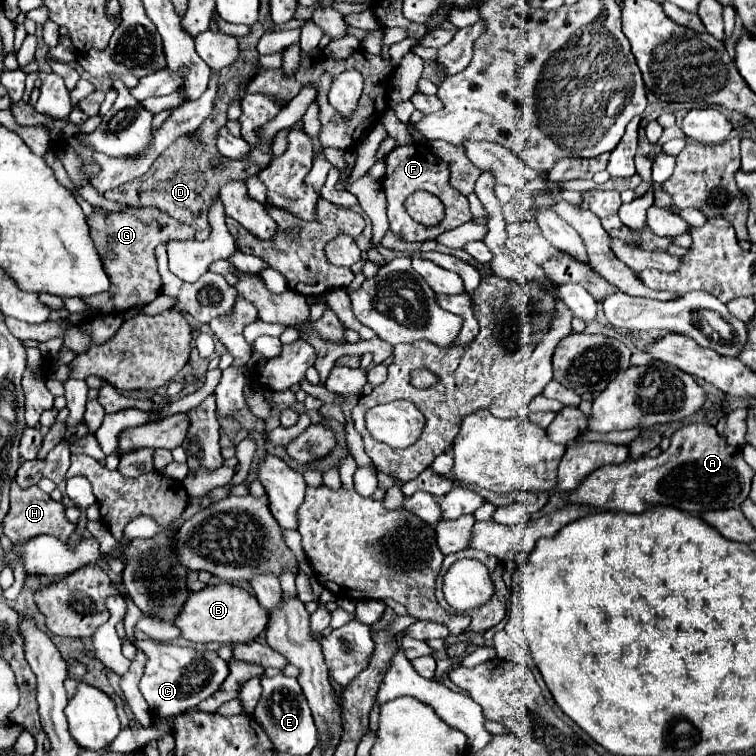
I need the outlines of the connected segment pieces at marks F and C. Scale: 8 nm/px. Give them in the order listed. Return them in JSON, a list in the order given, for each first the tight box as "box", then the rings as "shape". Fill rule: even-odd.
[{"box":[383,144,471,242],"shape":[[[409,144],[409,146],[397,146],[395,150],[391,150],[385,158],[385,178],[383,178],[383,190],[387,194],[387,216],[389,216],[389,224],[391,224],[391,232],[395,232],[397,236],[401,236],[407,242],[419,242],[421,238],[435,238],[441,232],[447,232],[451,228],[457,228],[465,222],[471,220],[471,212],[469,212],[469,202],[467,198],[457,192],[449,178],[451,178],[451,170],[447,163],[443,162],[439,156],[435,156],[427,146],[423,144]],[[417,190],[427,190],[431,194],[435,194],[444,206],[444,218],[437,226],[423,226],[419,222],[415,222],[407,210],[405,210],[405,200],[407,196],[411,196]]]},{"box":[137,640,229,716],"shape":[[[139,640],[137,648],[143,648],[147,656],[147,666],[139,682],[139,690],[147,700],[151,712],[157,716],[183,714],[185,710],[197,706],[201,700],[209,698],[229,674],[227,662],[207,648],[193,650],[173,644],[159,644],[155,640]]]}]

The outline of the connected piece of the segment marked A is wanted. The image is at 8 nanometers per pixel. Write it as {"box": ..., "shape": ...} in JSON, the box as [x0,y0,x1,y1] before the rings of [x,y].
{"box":[569,424,755,514],"shape":[[[687,424],[671,436],[671,444],[659,456],[627,460],[619,466],[601,466],[593,470],[569,502],[587,504],[599,510],[645,512],[651,506],[673,506],[683,512],[701,514],[707,510],[737,508],[749,496],[755,470],[743,460],[743,452],[725,444],[709,424]]]}

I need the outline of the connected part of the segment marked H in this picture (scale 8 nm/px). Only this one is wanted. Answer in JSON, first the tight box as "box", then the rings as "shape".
{"box":[3,478,77,544],"shape":[[[15,478],[11,480],[11,510],[3,520],[3,532],[13,544],[19,544],[23,540],[29,540],[31,536],[43,536],[43,534],[55,536],[63,542],[69,542],[69,536],[75,530],[77,530],[77,526],[65,518],[65,506],[63,504],[51,500],[51,496],[45,494],[39,486],[21,488]]]}

